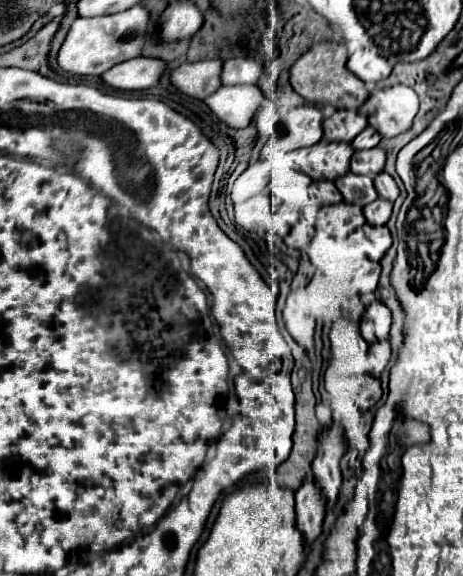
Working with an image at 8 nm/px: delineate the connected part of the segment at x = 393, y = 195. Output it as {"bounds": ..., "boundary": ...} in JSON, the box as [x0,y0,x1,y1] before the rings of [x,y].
{"bounds":[374,172,400,202],"boundary":[[[382,172],[382,174],[378,174],[378,176],[374,178],[374,186],[376,186],[380,198],[386,198],[386,200],[390,200],[390,202],[394,202],[394,200],[398,198],[398,194],[400,194],[398,184],[396,184],[394,178],[392,178],[390,174],[386,174],[386,172]]]}

